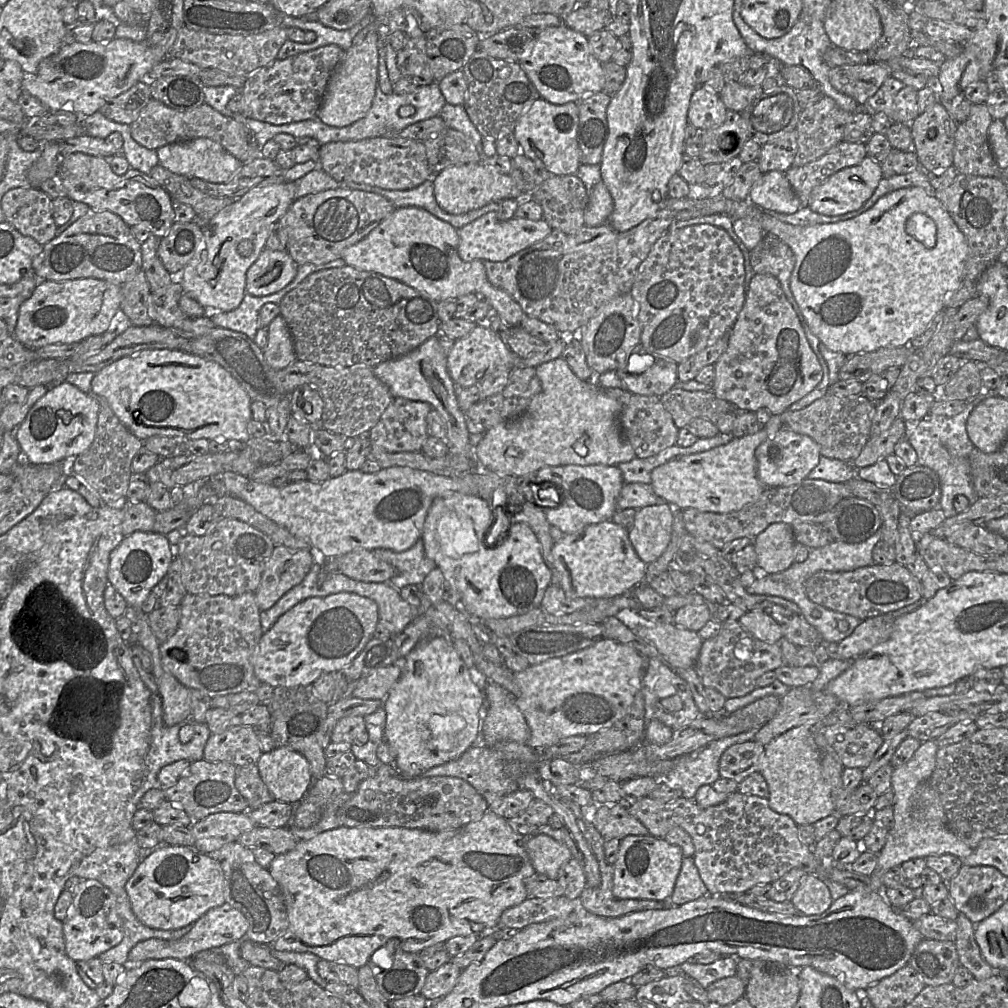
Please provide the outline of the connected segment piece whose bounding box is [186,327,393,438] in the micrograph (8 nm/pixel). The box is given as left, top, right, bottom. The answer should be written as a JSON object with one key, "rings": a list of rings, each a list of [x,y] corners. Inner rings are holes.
{"rings":[[[221,327],[188,340],[188,353],[220,364],[238,380],[252,400],[260,401],[268,408],[300,385],[313,386],[324,401],[319,426],[334,434],[349,438],[367,436],[393,400],[390,390],[375,376],[373,368],[324,366],[297,359],[284,369],[275,370],[266,362],[263,350],[253,340],[240,332]]]}

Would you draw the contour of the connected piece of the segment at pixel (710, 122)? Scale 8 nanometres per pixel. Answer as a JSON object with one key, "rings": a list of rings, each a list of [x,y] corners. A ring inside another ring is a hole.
{"rings":[[[698,86],[690,99],[688,121],[706,131],[720,126],[726,120],[727,110],[719,93]]]}

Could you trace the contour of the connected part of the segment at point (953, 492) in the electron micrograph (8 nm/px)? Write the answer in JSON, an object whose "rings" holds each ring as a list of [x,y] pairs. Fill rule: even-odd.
{"rings":[[[982,391],[966,408],[952,417],[928,415],[917,423],[907,424],[907,438],[917,454],[917,464],[934,470],[940,480],[941,499],[938,507],[942,509],[946,518],[954,517],[957,512],[954,509],[954,498],[964,495],[970,504],[978,500],[974,489],[969,455],[975,448],[967,434],[967,420],[974,408],[985,398],[995,396],[995,391]]]}

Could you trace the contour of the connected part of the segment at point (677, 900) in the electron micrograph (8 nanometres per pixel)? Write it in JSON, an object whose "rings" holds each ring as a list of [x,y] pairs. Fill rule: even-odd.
{"rings":[[[684,857],[673,893],[668,902],[678,906],[710,895],[708,893],[693,857]]]}

